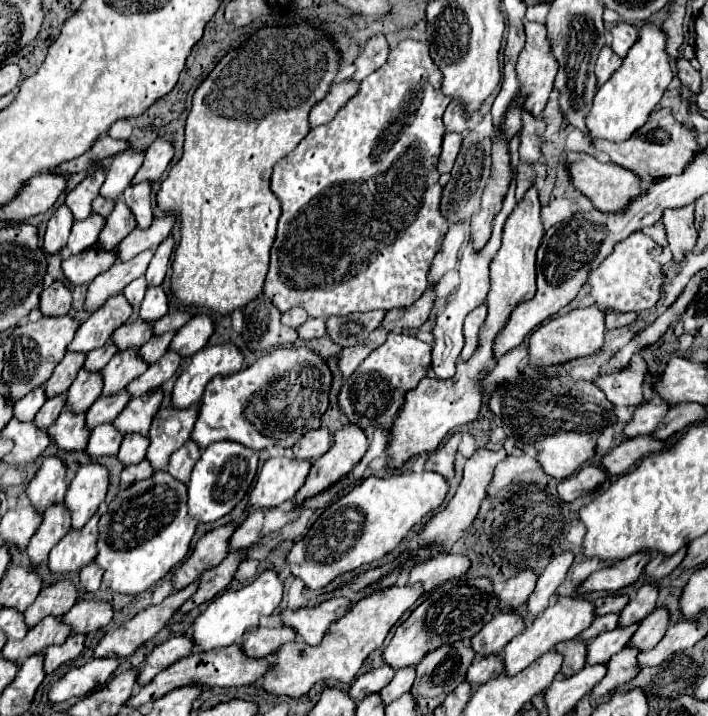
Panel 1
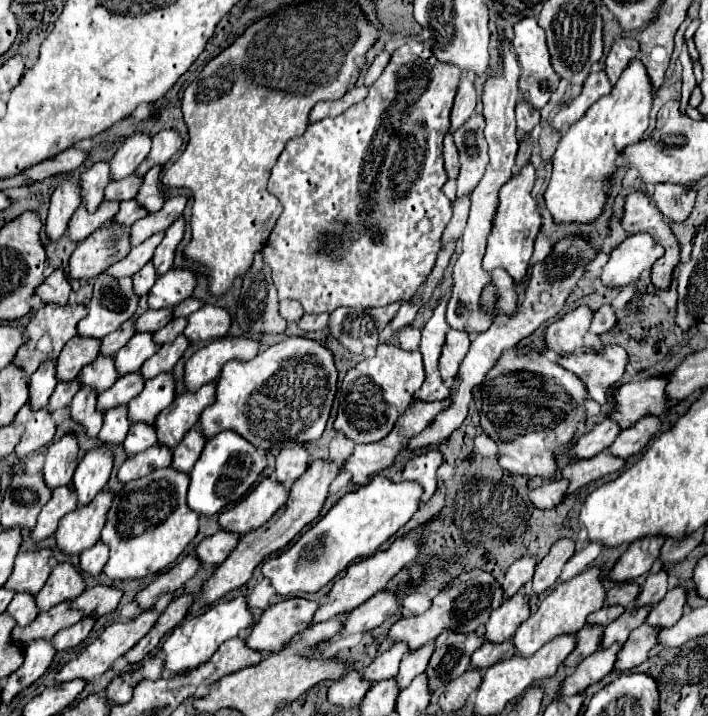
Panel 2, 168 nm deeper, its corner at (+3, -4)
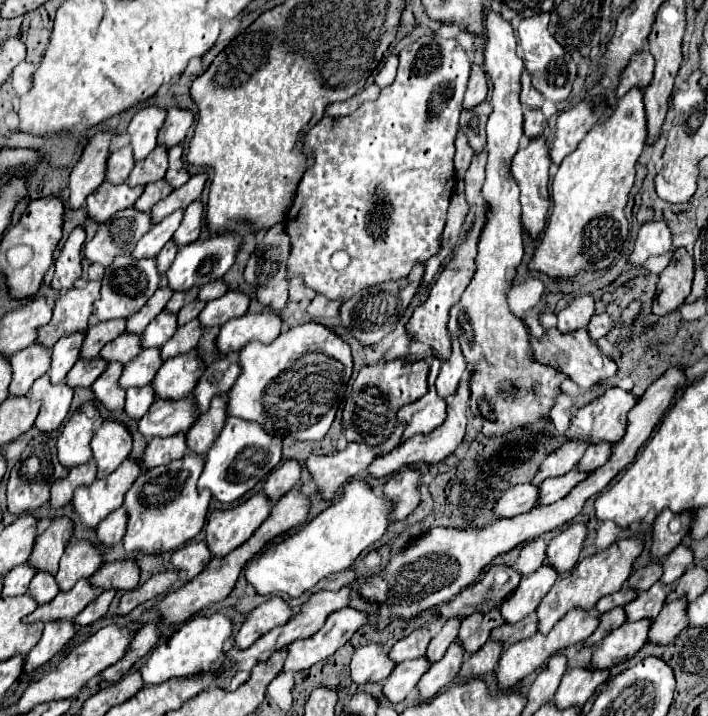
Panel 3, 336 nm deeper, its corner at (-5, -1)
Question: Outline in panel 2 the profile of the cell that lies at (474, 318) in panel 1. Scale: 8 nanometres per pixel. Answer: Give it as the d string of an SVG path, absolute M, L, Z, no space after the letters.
M450 330L446 334L446 342L442 346L442 354L440 354L440 374L444 382L450 382L456 374L458 374L458 366L462 362L462 358L466 356L470 346L470 338L466 332L460 330Z

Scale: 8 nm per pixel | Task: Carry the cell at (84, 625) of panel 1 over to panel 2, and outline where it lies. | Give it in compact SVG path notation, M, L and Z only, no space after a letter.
M98 584L94 588L86 588L78 598L74 598L72 608L82 610L84 616L90 616L90 614L102 616L102 614L114 612L118 602L120 602L120 598L122 598L120 588Z

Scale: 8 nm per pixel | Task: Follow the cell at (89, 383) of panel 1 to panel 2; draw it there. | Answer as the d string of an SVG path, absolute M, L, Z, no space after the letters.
M100 354L94 362L90 362L88 366L82 368L78 378L84 386L90 386L98 392L108 390L118 380L118 372L116 372L116 366L114 366L114 356L102 356Z

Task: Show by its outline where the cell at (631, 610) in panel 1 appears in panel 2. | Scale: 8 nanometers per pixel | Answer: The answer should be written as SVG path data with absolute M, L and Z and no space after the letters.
M664 566L656 572L656 574L648 574L644 584L642 584L642 592L636 598L638 606L656 606L668 592L668 584L666 584L666 570Z

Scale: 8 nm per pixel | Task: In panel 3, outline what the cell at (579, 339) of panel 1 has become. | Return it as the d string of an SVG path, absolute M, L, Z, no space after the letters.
M580 295L558 313L558 329L562 333L574 333L578 329L584 329L588 327L592 315L594 315L594 297Z

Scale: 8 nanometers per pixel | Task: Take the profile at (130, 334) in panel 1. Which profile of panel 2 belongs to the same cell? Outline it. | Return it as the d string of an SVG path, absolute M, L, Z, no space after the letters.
M174 308L168 310L146 310L142 316L136 318L136 330L138 332L156 332L162 326L166 326L174 316L172 316Z

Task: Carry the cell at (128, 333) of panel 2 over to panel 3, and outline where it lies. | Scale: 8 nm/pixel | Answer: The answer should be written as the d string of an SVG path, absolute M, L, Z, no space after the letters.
M166 287L166 289L158 289L152 297L150 297L150 301L134 315L134 317L130 317L130 319L126 319L126 331L128 333L134 333L134 335L142 335L142 331L146 329L146 325L162 311L162 307L164 307L164 303L168 301L168 297L170 297L170 289Z

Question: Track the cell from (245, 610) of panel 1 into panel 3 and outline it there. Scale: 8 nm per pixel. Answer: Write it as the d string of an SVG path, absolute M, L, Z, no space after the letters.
M214 613L210 617L196 615L188 619L168 641L162 641L156 645L152 655L148 657L146 665L140 669L144 683L156 685L164 683L172 677L186 677L202 671L210 671L212 663L224 655L224 643L234 635L234 621L230 615Z

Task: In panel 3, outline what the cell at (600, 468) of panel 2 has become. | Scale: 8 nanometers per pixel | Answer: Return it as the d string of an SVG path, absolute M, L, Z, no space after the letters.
M574 469L574 471L566 473L566 475L558 475L558 477L544 479L540 483L540 505L548 505L548 503L554 503L558 499L564 499L588 475L590 475L590 471Z

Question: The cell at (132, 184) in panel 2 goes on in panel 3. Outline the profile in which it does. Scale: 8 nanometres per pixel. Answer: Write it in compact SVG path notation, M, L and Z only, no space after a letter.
M156 147L146 159L142 159L142 163L134 165L128 177L128 185L144 187L148 183L156 183L164 179L164 173L166 173L166 151L162 151L162 147Z

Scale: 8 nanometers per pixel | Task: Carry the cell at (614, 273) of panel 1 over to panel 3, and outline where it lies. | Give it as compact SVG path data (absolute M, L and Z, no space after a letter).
M644 223L638 231L634 251L630 253L628 263L634 267L642 267L644 261L652 255L664 255L672 247L672 235L666 223Z

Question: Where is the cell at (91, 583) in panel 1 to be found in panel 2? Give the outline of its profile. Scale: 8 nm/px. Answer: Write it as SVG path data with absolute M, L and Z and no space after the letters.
M96 542L90 550L84 550L80 554L80 568L82 568L82 572L88 572L92 576L100 574L102 568L106 566L106 562L108 562L108 550L106 550L104 542Z

